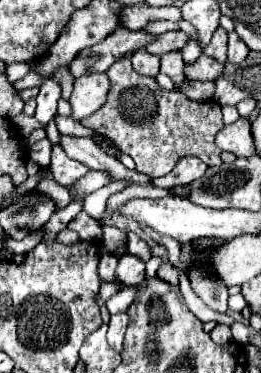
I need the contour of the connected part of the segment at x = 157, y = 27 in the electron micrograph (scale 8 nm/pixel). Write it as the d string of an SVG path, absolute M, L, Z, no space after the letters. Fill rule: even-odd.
M157 20L157 22L151 22L147 28L143 28L147 32L153 32L153 34L161 34L161 32L169 32L169 30L179 30L177 24L173 22L167 22L167 20Z

